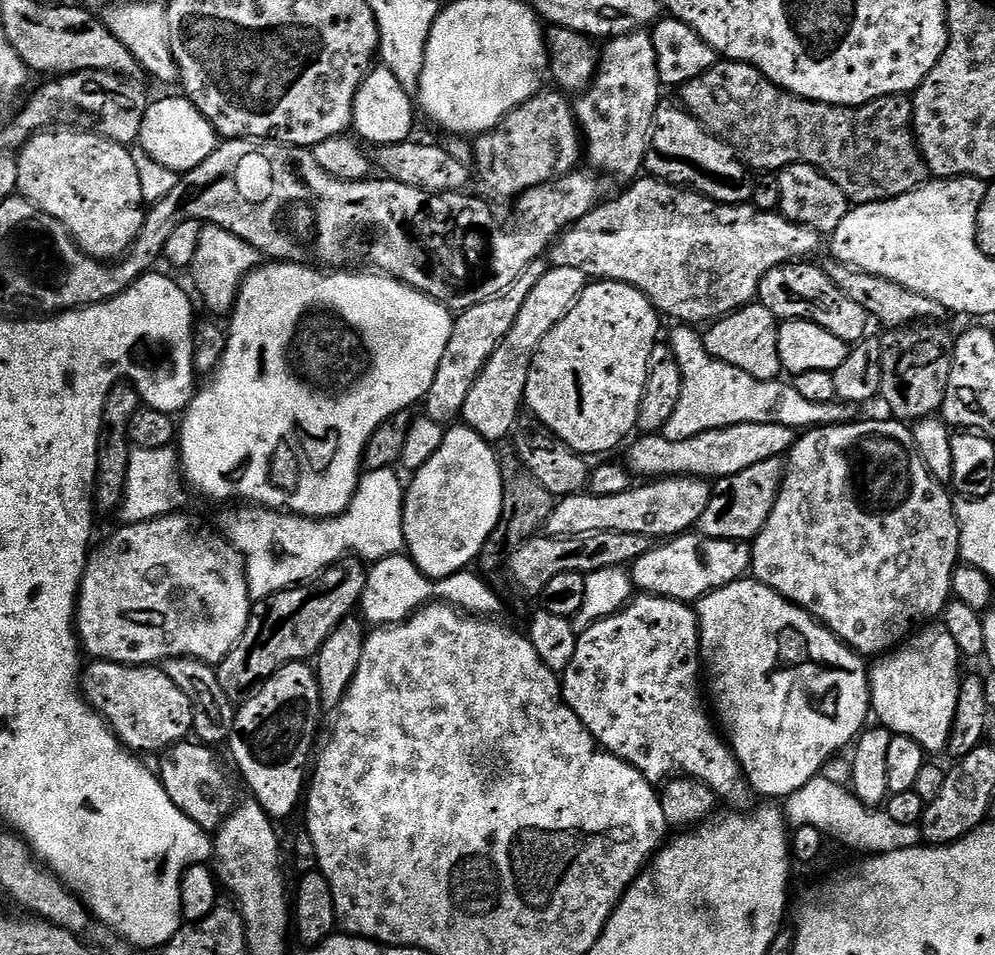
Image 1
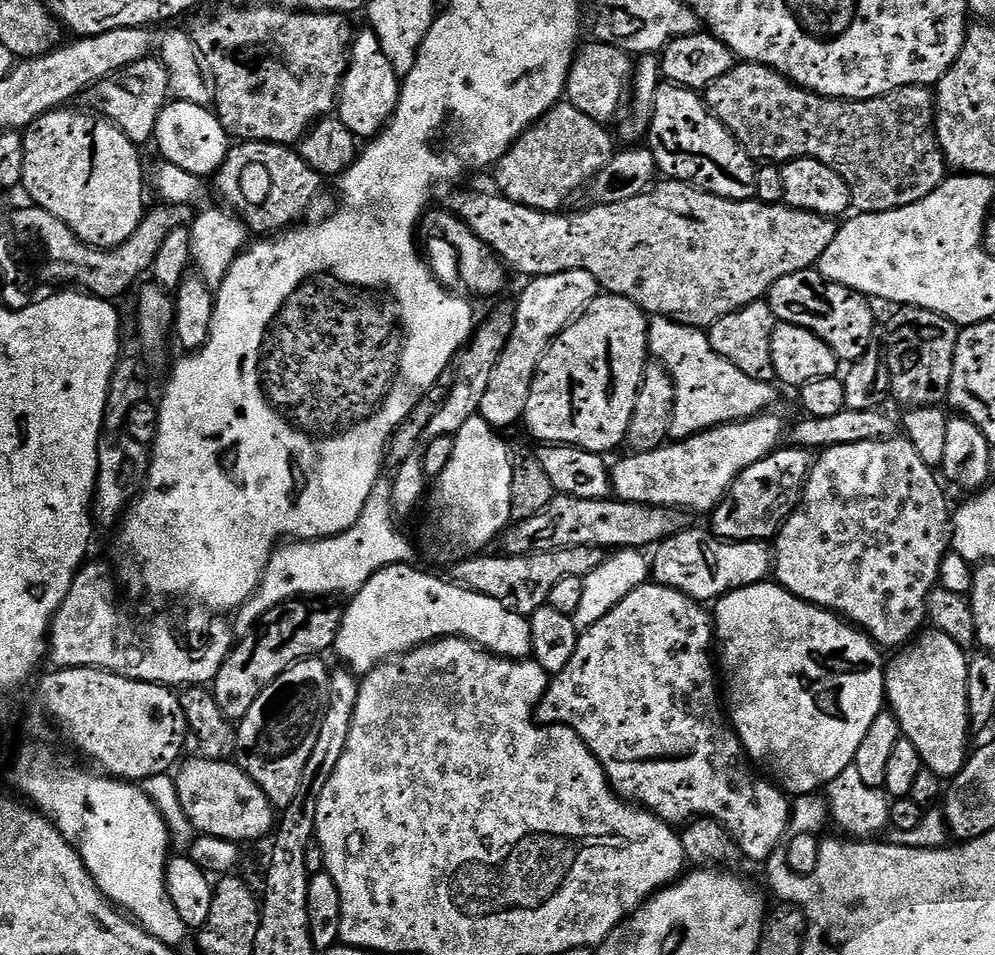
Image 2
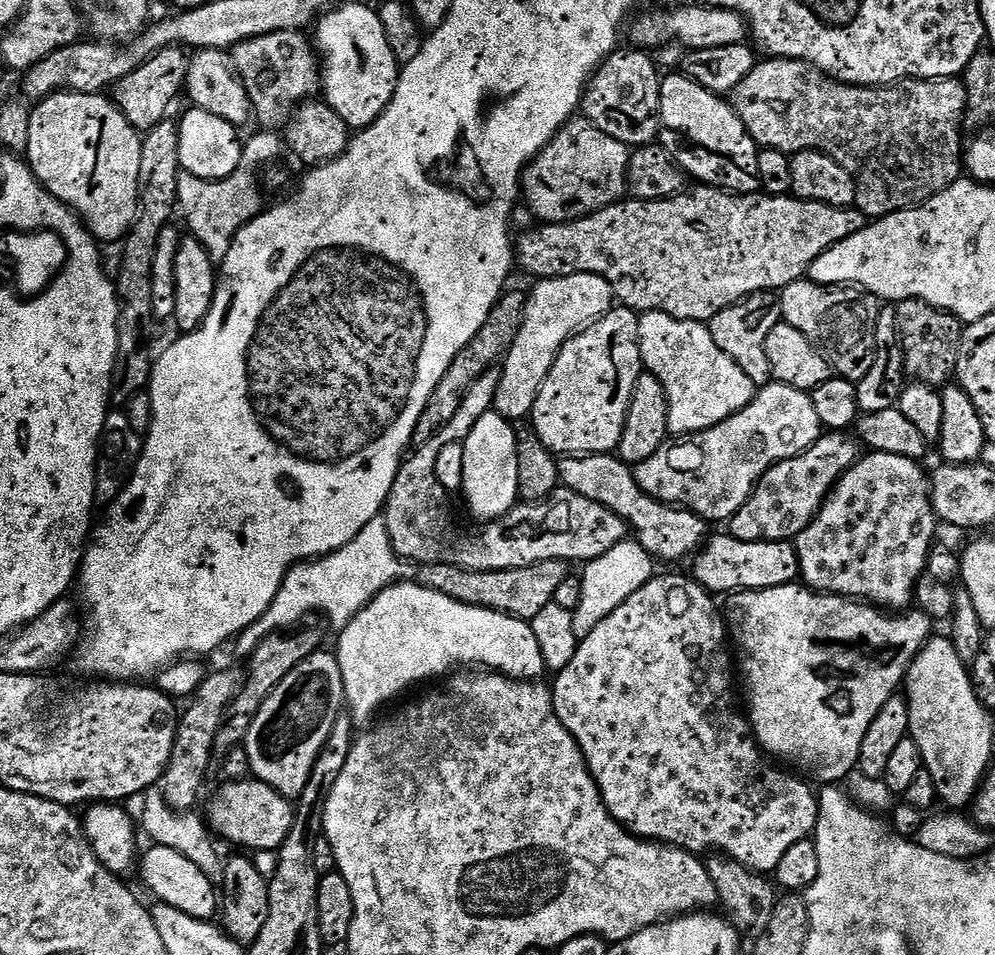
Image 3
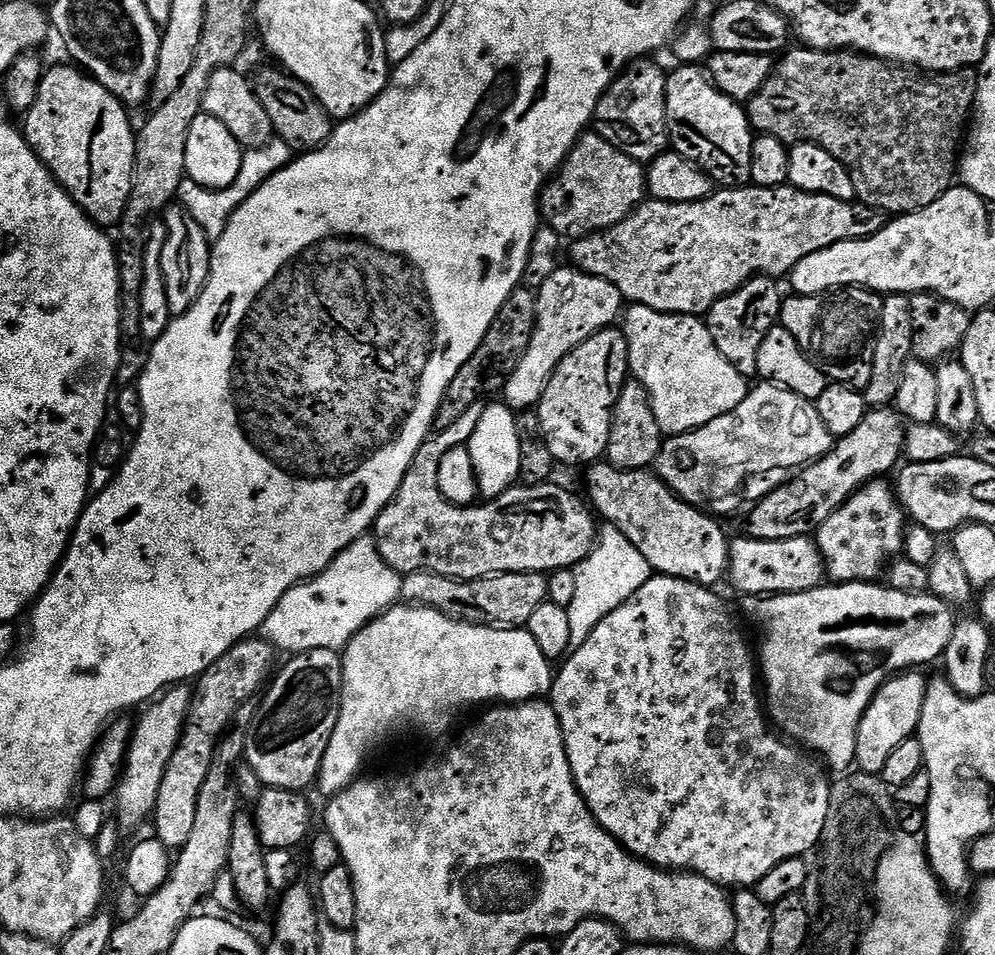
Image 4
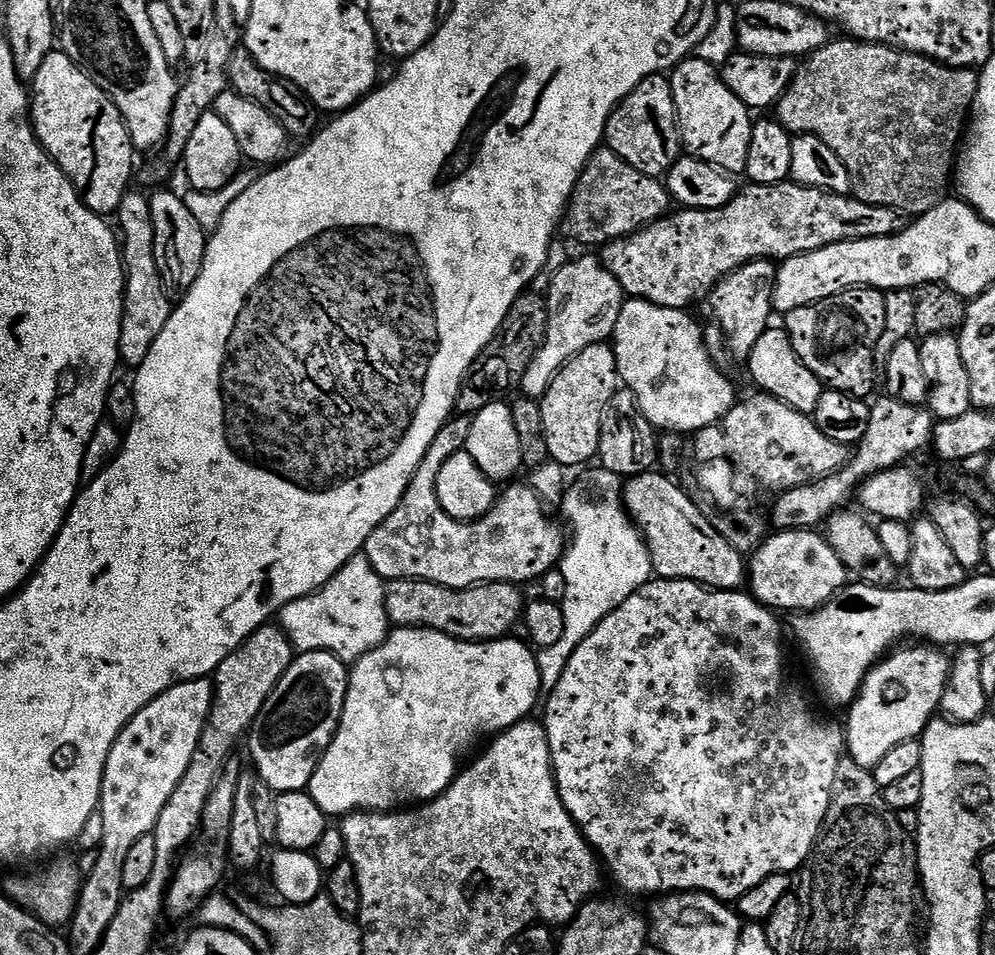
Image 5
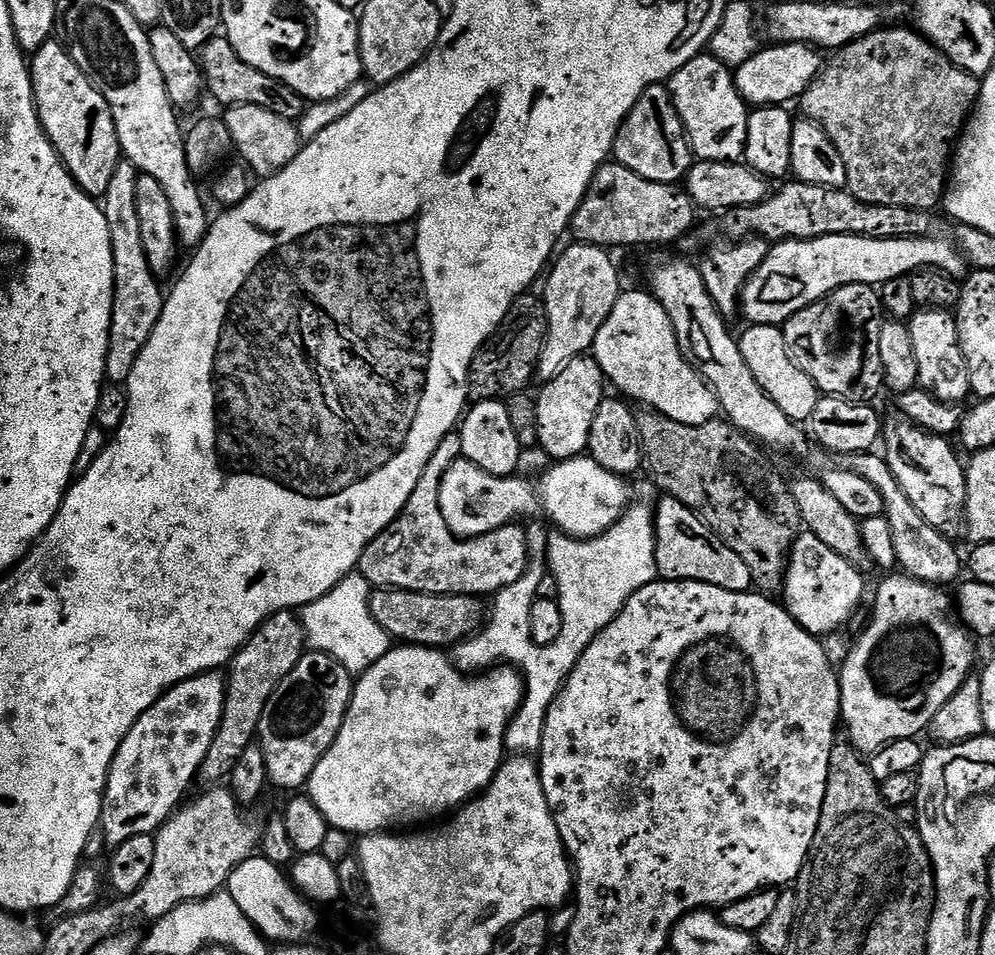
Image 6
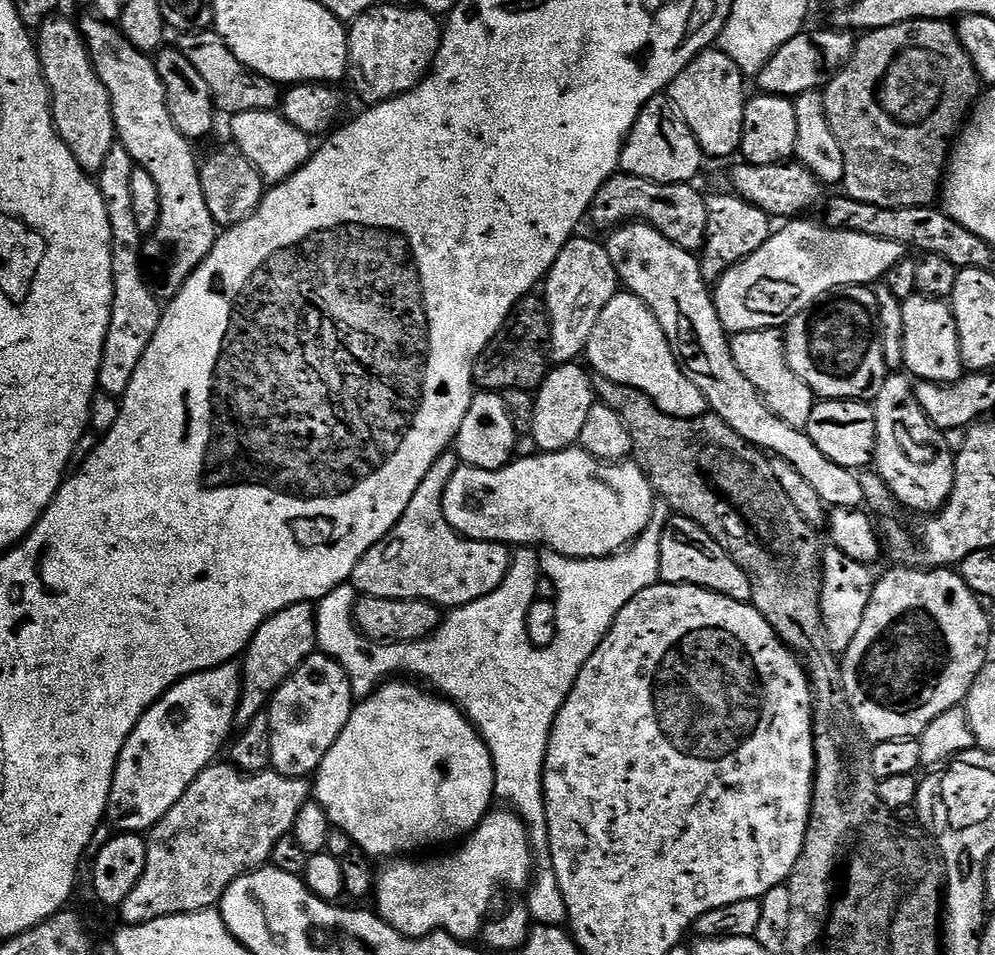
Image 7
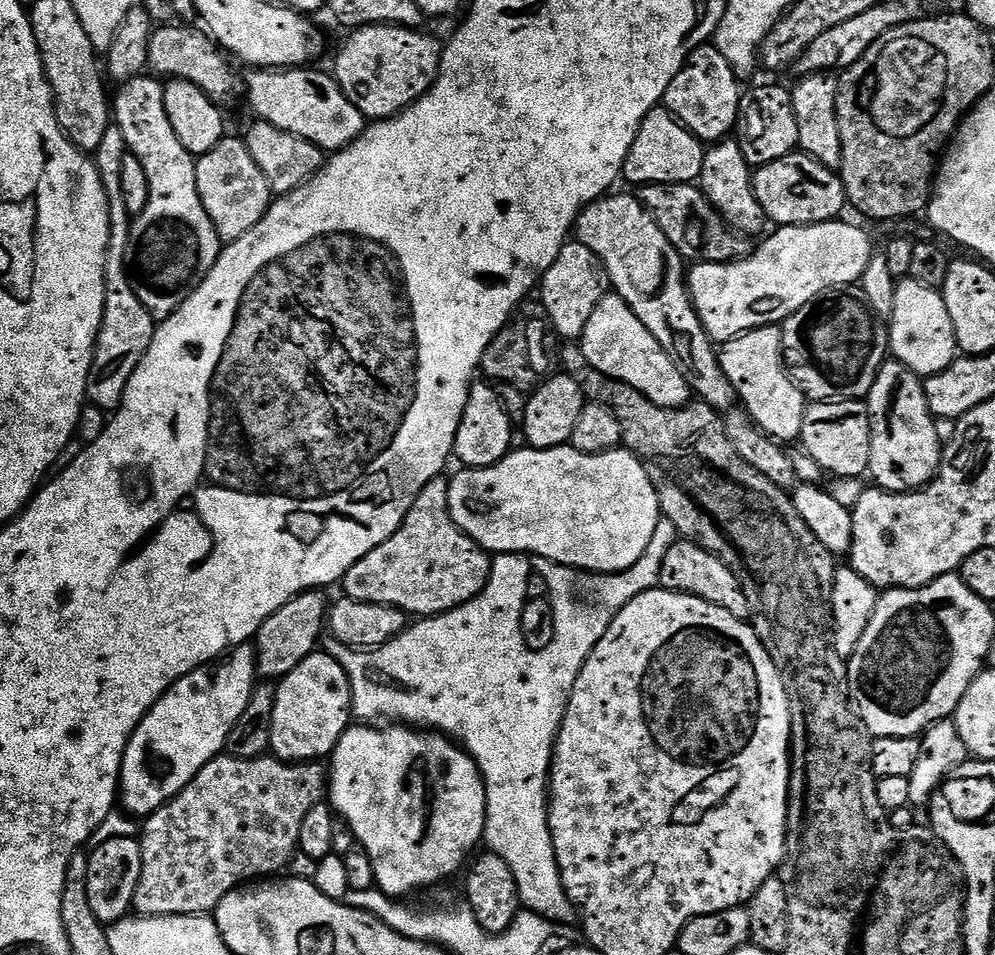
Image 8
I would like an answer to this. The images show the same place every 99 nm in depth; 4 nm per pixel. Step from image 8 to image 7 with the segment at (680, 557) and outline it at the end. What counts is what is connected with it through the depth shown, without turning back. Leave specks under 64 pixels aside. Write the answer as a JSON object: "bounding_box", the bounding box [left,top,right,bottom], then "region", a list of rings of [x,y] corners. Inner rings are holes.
{"bounding_box":[660,515,752,600],"region":[[[673,515],[664,528],[660,543],[660,580],[665,584],[693,584],[709,588],[711,592],[721,592],[735,600],[752,599],[750,582],[730,554],[726,554],[726,550],[722,550],[706,530],[702,530],[702,526],[690,522],[690,518],[685,516]]]}

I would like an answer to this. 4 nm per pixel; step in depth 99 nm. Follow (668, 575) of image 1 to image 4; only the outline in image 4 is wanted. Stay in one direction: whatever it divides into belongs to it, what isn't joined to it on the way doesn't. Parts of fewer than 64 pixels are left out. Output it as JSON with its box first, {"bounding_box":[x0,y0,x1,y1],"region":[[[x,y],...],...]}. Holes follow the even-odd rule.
{"bounding_box":[727,536,826,596],"region":[[[799,536],[789,540],[743,539],[733,539],[728,549],[727,579],[732,580],[740,594],[775,596],[781,592],[805,592],[821,587],[826,576],[824,560],[809,537]]]}

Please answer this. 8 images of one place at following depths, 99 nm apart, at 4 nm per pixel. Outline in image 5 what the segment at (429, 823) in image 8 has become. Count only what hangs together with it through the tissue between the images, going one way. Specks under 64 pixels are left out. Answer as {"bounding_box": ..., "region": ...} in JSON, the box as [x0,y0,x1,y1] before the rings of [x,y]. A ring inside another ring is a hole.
{"bounding_box":[306,627,542,818],"region":[[[393,627],[388,637],[374,650],[370,650],[355,664],[351,665],[348,678],[348,693],[342,710],[342,718],[330,746],[320,758],[320,765],[314,770],[312,781],[306,789],[309,796],[318,802],[324,815],[329,818],[343,818],[354,812],[390,812],[401,806],[416,806],[421,802],[437,800],[454,782],[456,773],[462,767],[464,755],[479,742],[483,736],[495,738],[508,728],[513,728],[519,720],[529,719],[532,711],[537,711],[542,700],[540,667],[536,661],[537,653],[523,639],[501,638],[499,640],[455,640],[452,636],[442,634],[429,628],[398,628]]]}

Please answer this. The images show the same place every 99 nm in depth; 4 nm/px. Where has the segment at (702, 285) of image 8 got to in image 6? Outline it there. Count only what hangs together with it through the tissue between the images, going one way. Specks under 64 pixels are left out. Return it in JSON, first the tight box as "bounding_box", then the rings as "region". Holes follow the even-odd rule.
{"bounding_box":[742,234,966,326],"region":[[[933,234],[930,236],[919,236],[918,238],[906,238],[905,240],[875,240],[869,236],[823,236],[822,238],[814,238],[813,240],[781,240],[773,243],[768,249],[767,258],[760,263],[758,270],[746,282],[742,297],[742,316],[745,316],[745,318],[748,319],[747,323],[749,325],[774,324],[777,326],[783,326],[783,324],[785,324],[785,322],[789,320],[791,316],[798,314],[798,310],[802,310],[811,304],[817,304],[822,297],[829,296],[829,294],[831,294],[834,290],[838,290],[847,284],[870,284],[873,286],[879,286],[881,284],[885,284],[886,282],[890,282],[899,276],[911,277],[913,272],[918,272],[921,270],[935,270],[938,272],[944,272],[953,278],[963,277],[966,272],[966,261],[964,257],[961,256],[960,249],[956,247],[955,243],[953,243],[951,239],[939,240],[938,236],[939,235]]]}

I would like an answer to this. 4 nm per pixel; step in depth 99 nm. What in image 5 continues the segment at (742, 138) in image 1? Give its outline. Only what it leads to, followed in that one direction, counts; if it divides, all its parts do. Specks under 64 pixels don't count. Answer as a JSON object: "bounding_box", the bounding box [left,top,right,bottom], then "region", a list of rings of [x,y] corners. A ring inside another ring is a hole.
{"bounding_box":[774,38,979,218],"region":[[[851,38],[844,40],[833,39],[817,52],[813,52],[797,67],[792,76],[792,84],[781,94],[774,108],[775,119],[779,120],[785,130],[801,136],[817,136],[842,158],[846,170],[852,179],[851,195],[856,199],[873,204],[874,206],[886,206],[904,213],[909,218],[915,218],[922,212],[928,212],[935,204],[945,199],[947,188],[954,176],[954,157],[958,152],[958,145],[962,140],[962,133],[970,119],[972,104],[976,101],[979,75],[971,68],[950,68],[931,60],[929,56],[919,56],[916,52],[905,52],[891,44],[869,44]]]}

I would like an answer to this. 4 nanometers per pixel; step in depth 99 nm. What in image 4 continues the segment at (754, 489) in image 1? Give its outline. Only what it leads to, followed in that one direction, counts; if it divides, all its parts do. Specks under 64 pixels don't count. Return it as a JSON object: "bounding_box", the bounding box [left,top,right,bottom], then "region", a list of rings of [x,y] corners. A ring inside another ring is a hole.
{"bounding_box":[747,407,905,540],"region":[[[891,407],[869,410],[858,430],[839,437],[821,460],[814,460],[799,469],[793,475],[796,476],[793,480],[778,485],[753,506],[748,516],[747,535],[754,540],[811,537],[822,526],[822,522],[826,522],[834,510],[841,508],[857,489],[870,480],[885,477],[886,472],[901,463],[905,427],[900,413]]]}

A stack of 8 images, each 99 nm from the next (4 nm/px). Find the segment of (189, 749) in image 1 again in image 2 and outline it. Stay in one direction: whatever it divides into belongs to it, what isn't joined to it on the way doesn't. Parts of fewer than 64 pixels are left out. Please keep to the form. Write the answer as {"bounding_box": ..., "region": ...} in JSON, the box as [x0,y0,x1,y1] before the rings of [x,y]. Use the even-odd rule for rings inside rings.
{"bounding_box":[174,758,277,842],"region":[[[203,758],[187,760],[179,765],[174,776],[178,802],[200,836],[241,842],[260,840],[268,831],[268,835],[273,831],[277,813],[265,792],[245,774],[239,763]]]}

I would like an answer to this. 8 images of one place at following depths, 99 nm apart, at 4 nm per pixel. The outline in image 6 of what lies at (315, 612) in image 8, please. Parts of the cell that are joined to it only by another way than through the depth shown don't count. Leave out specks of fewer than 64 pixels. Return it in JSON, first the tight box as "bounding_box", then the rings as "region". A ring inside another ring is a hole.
{"bounding_box":[199,610,305,786],"region":[[[292,610],[276,612],[248,637],[248,641],[227,665],[222,718],[214,734],[214,742],[210,742],[206,758],[202,758],[199,783],[204,783],[204,786],[220,786],[227,781],[242,750],[246,750],[246,746],[257,739],[262,710],[266,710],[270,694],[274,694],[282,678],[286,678],[286,674],[290,674],[294,666],[298,666],[305,654],[304,622]]]}

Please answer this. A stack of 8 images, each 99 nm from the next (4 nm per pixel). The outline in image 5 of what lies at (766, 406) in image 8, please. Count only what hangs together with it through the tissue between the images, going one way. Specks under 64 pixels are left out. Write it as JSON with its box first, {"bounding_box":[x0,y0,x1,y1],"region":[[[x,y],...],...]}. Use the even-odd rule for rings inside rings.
{"bounding_box":[746,326,826,414],"region":[[[769,326],[764,331],[755,343],[754,350],[749,354],[746,367],[752,375],[753,382],[760,387],[757,389],[763,395],[781,400],[783,404],[799,412],[815,414],[818,410],[818,398],[822,398],[826,386],[817,378],[814,370],[810,370],[810,366],[806,366],[802,358],[794,354],[794,346],[783,327]]]}

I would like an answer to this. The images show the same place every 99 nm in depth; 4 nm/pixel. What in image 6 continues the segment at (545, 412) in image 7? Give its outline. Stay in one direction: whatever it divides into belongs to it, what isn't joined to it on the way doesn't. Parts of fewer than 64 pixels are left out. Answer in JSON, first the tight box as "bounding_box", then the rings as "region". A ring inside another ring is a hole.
{"bounding_box":[535,355,606,461],"region":[[[591,355],[574,358],[535,397],[538,410],[538,444],[553,461],[572,460],[585,455],[590,438],[590,426],[598,406],[606,399],[604,371]]]}

